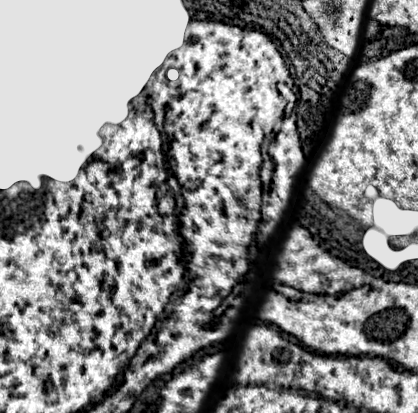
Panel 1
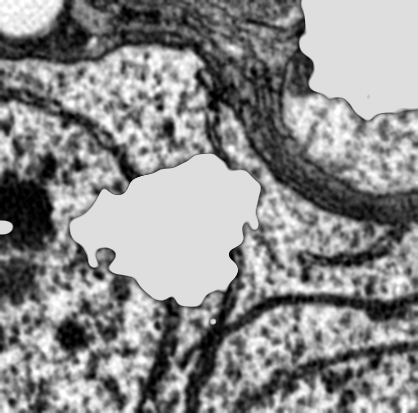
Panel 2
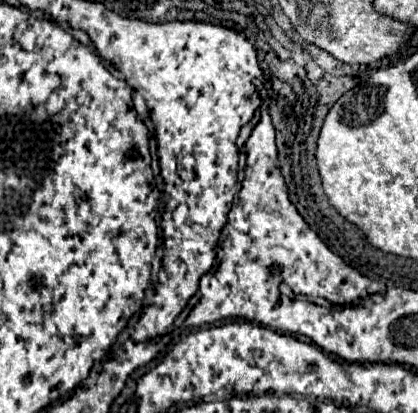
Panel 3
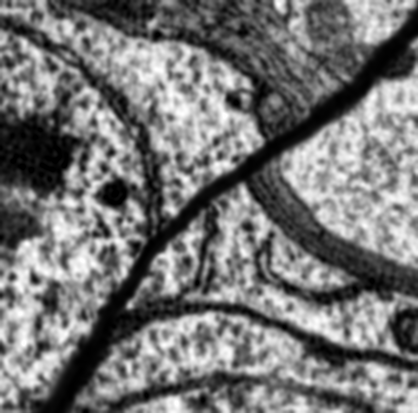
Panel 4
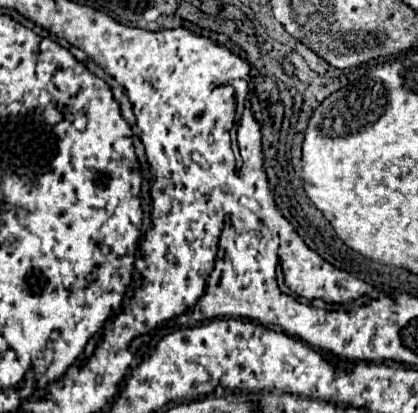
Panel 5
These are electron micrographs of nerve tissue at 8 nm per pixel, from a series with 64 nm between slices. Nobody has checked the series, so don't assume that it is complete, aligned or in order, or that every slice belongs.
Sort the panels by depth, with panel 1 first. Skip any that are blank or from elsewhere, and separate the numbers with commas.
1, 3, 2, 5, 4

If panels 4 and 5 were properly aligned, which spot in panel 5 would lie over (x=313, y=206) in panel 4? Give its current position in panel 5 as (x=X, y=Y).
(x=329, y=220)

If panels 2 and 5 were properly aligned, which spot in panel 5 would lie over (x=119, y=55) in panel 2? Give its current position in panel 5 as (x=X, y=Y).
(x=176, y=34)

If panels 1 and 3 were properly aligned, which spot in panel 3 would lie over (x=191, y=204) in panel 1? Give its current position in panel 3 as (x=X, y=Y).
(x=180, y=200)

